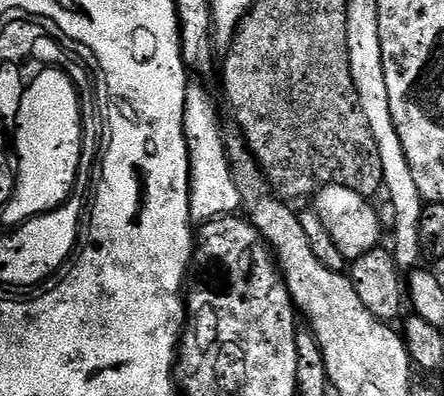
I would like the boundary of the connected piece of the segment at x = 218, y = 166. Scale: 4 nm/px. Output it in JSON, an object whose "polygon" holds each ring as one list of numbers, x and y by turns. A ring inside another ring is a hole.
{"polygon":[[192,83,188,90,191,93,191,112,184,109,181,128,191,128,187,137,187,154,189,157,189,180,195,183,195,196,189,207,194,219,199,222,212,220,216,217,230,216,238,213,241,208,239,184,235,180,233,165,229,155,229,144,223,141,223,128,219,125,219,112,205,89]]}

